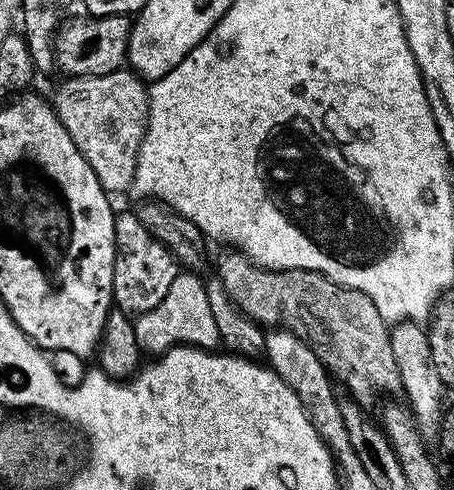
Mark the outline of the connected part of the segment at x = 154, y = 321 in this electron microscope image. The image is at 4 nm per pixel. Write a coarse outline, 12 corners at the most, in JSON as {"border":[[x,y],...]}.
{"border":[[174,277],[135,316],[141,352],[220,347],[205,280]]}

